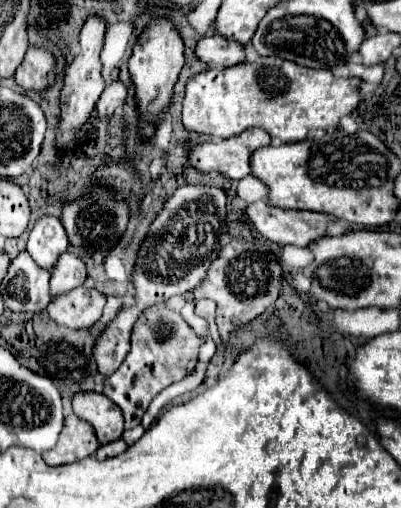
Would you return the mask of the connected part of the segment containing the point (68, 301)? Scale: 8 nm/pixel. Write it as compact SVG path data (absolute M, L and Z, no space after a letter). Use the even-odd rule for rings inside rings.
M79 286L63 296L51 298L49 316L67 328L91 328L101 320L105 296L97 288Z

